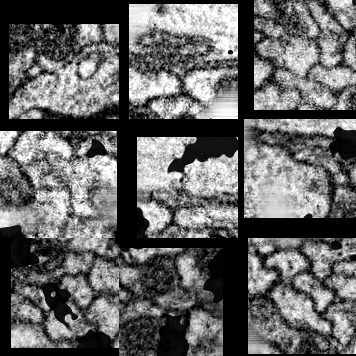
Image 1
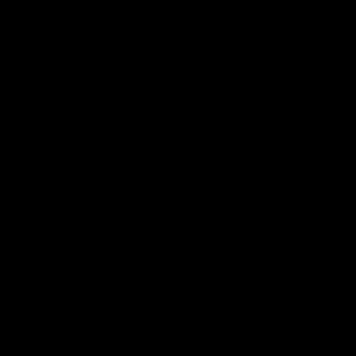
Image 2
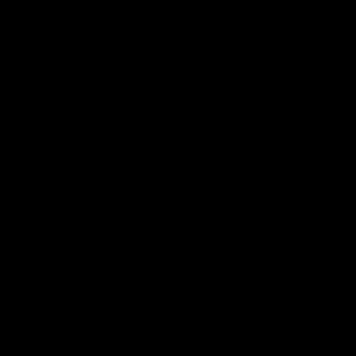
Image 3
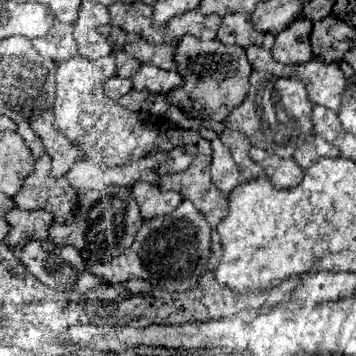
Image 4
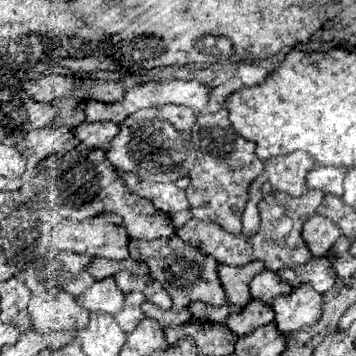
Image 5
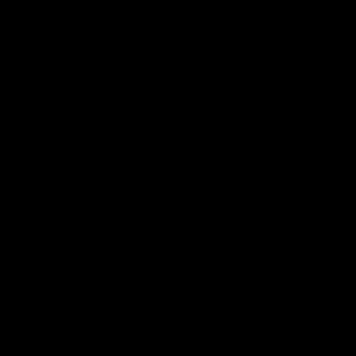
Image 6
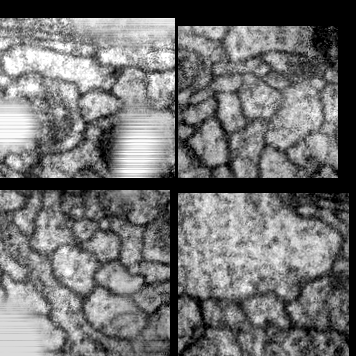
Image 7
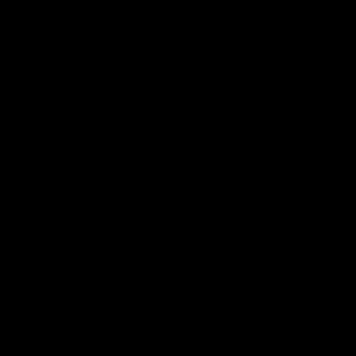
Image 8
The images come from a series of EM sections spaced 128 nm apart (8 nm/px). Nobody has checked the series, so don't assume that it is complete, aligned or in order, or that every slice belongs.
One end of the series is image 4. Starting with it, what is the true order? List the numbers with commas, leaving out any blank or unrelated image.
4, 7, 5, 1

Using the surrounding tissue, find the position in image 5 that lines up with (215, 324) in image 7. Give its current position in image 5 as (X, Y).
(334, 191)

